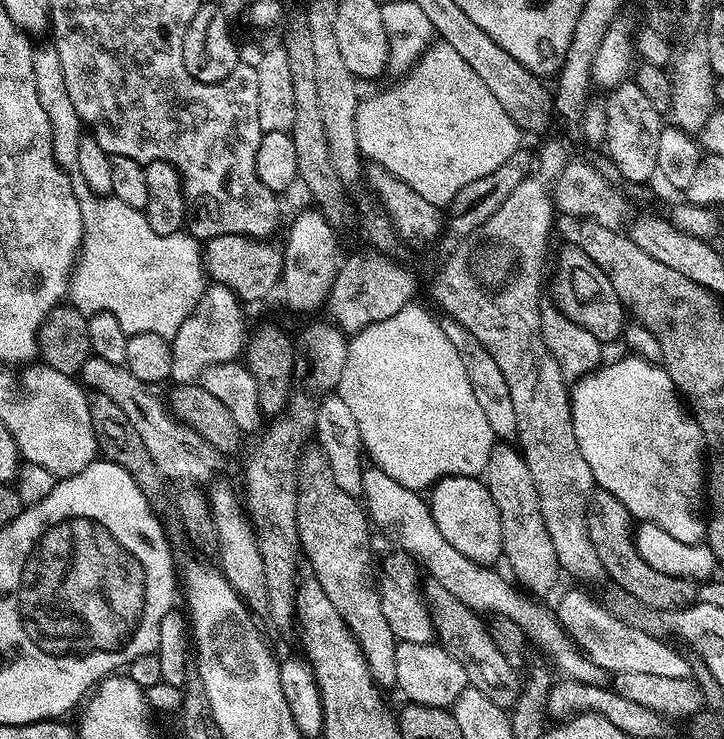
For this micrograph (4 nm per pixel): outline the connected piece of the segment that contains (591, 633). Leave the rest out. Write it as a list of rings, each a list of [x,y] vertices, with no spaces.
[[[564,592],[554,604],[556,617],[560,620],[568,639],[592,663],[605,673],[615,674],[635,670],[645,674],[662,674],[666,678],[685,678],[684,660],[663,639],[653,636],[643,627],[631,628],[616,616],[595,604],[584,592]]]

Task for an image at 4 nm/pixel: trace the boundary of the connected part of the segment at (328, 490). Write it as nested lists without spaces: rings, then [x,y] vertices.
[[[313,450],[305,455],[298,465],[298,506],[296,507],[296,533],[300,539],[299,551],[308,559],[311,575],[326,590],[326,598],[334,602],[338,614],[346,622],[352,636],[356,639],[368,670],[377,685],[395,685],[396,675],[394,674],[394,654],[396,653],[397,639],[390,630],[390,622],[386,622],[386,614],[382,614],[380,605],[380,593],[374,583],[374,572],[372,576],[372,532],[367,511],[362,507],[357,497],[346,494],[338,482],[334,482],[334,470],[330,470],[328,460],[324,453]]]

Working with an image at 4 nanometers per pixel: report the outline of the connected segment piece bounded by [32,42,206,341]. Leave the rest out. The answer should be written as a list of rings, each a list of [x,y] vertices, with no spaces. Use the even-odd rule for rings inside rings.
[[[50,42],[37,43],[32,50],[32,61],[38,102],[42,102],[42,110],[46,110],[46,118],[50,118],[54,158],[63,172],[67,172],[70,186],[74,190],[74,198],[78,198],[78,210],[82,214],[84,243],[80,246],[78,263],[72,274],[69,301],[87,317],[100,312],[112,313],[118,319],[123,332],[128,335],[154,333],[171,341],[206,289],[201,241],[183,231],[165,236],[158,234],[150,230],[150,222],[141,209],[126,206],[126,202],[122,202],[117,196],[111,194],[99,196],[90,188],[90,182],[86,182],[82,170],[78,170],[78,142],[82,135],[82,121],[78,110],[74,110],[74,102],[70,102],[70,93],[66,90],[66,74],[62,74],[62,62],[58,58],[58,50]]]

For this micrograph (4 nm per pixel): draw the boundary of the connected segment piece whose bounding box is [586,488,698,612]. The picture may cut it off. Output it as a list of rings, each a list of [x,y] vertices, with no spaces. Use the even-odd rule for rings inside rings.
[[[596,488],[588,500],[586,510],[586,530],[594,546],[596,563],[624,592],[629,592],[645,609],[653,612],[680,612],[697,603],[697,585],[681,576],[667,576],[654,566],[642,562],[634,541],[634,520],[629,516],[626,506],[614,498],[605,488]]]

